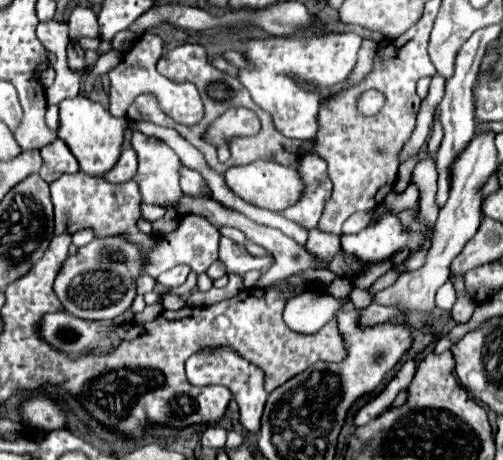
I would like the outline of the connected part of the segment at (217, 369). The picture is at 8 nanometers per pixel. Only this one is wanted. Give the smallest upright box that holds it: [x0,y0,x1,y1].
[186,350,268,432]

